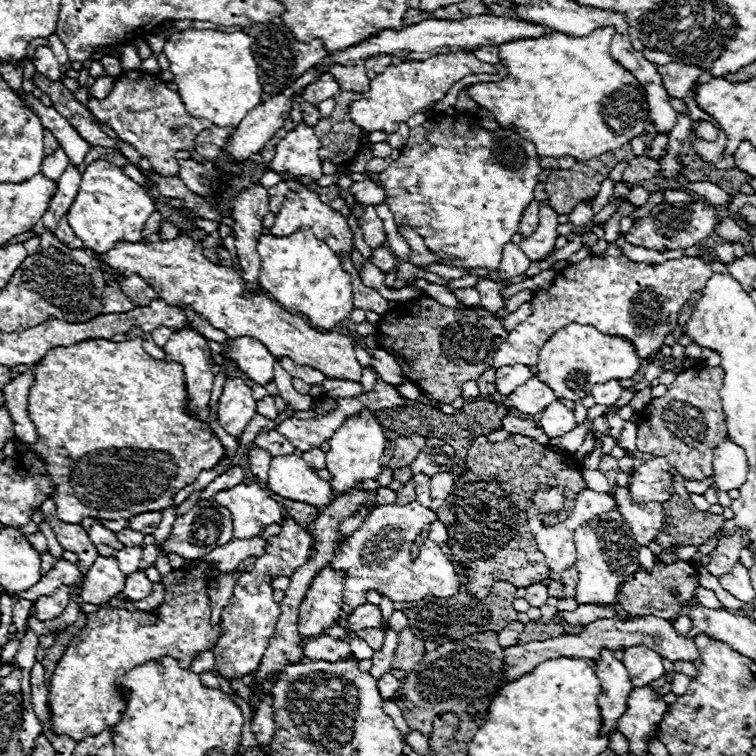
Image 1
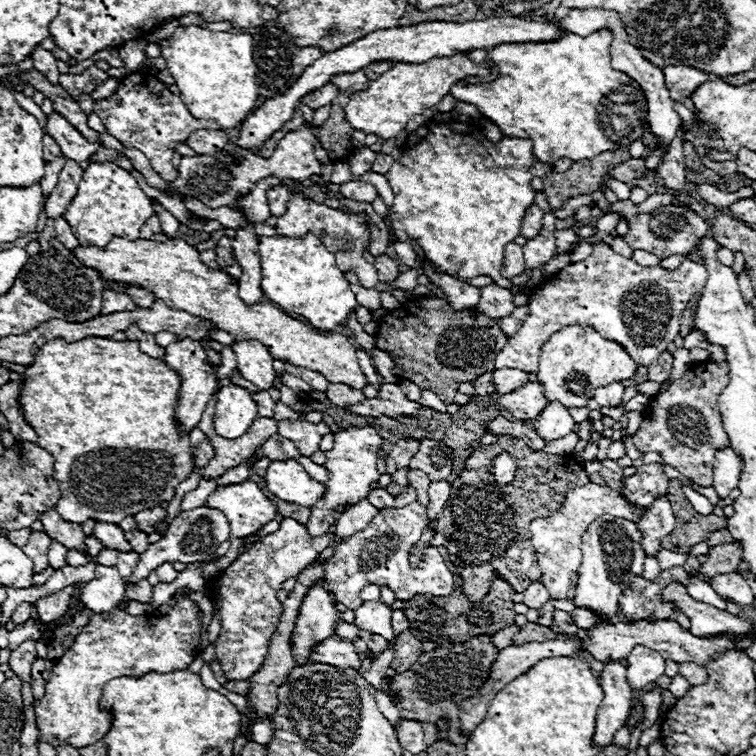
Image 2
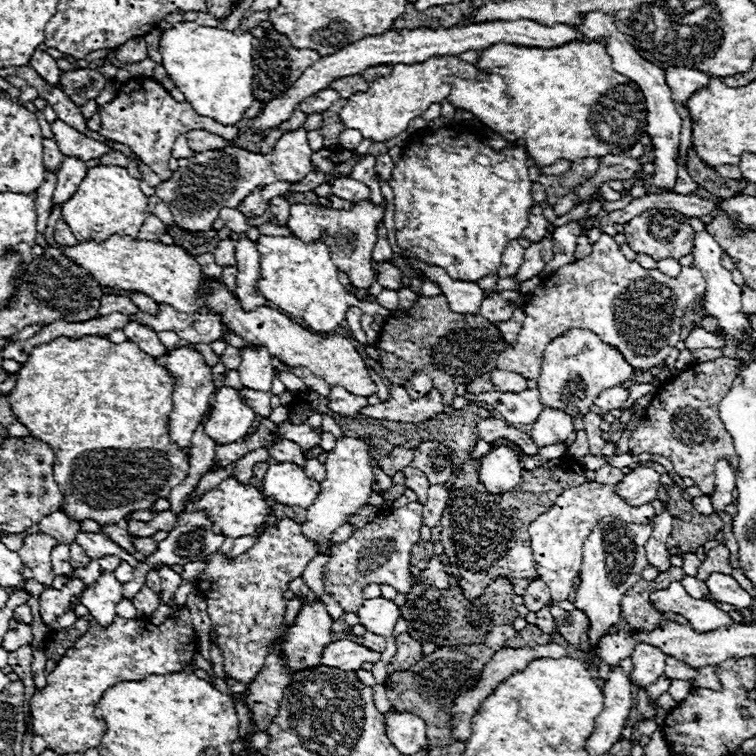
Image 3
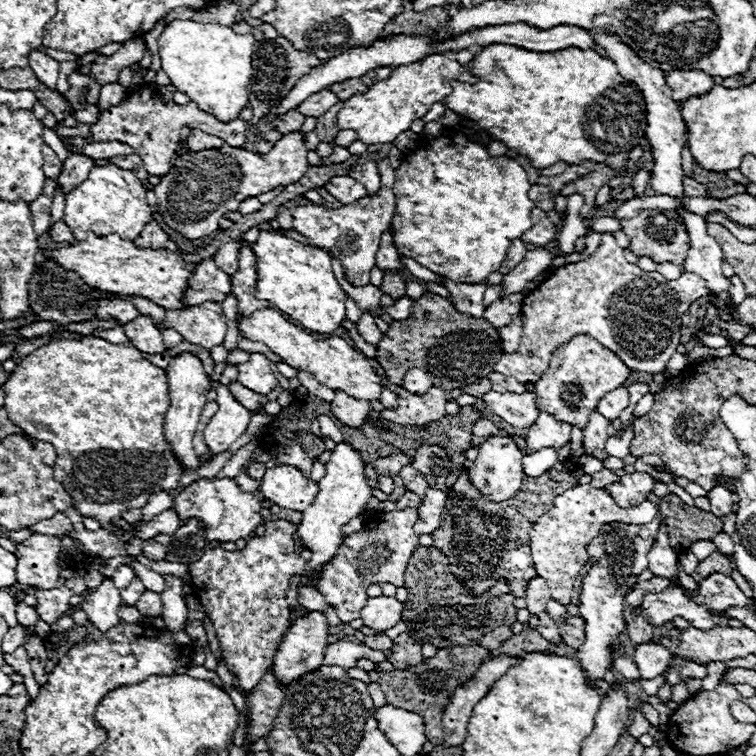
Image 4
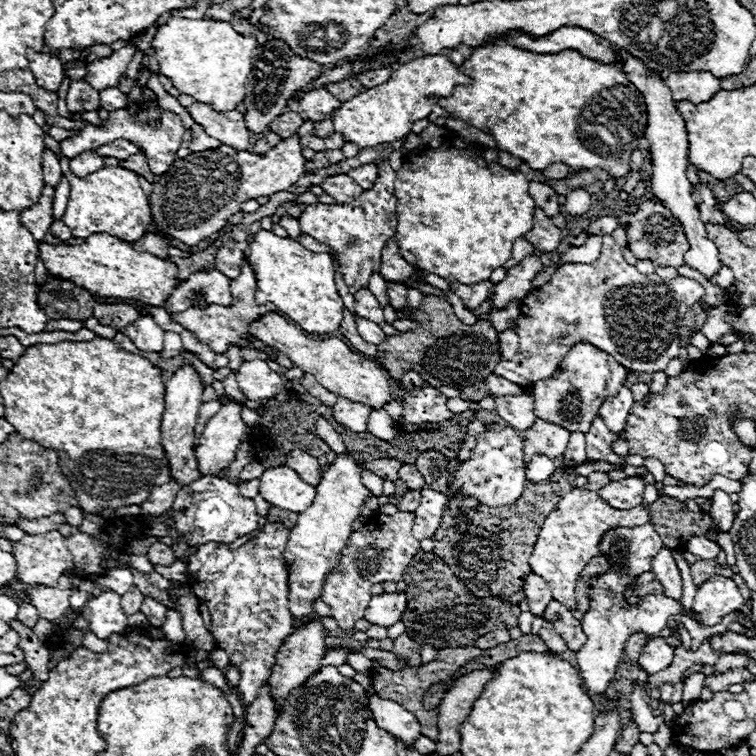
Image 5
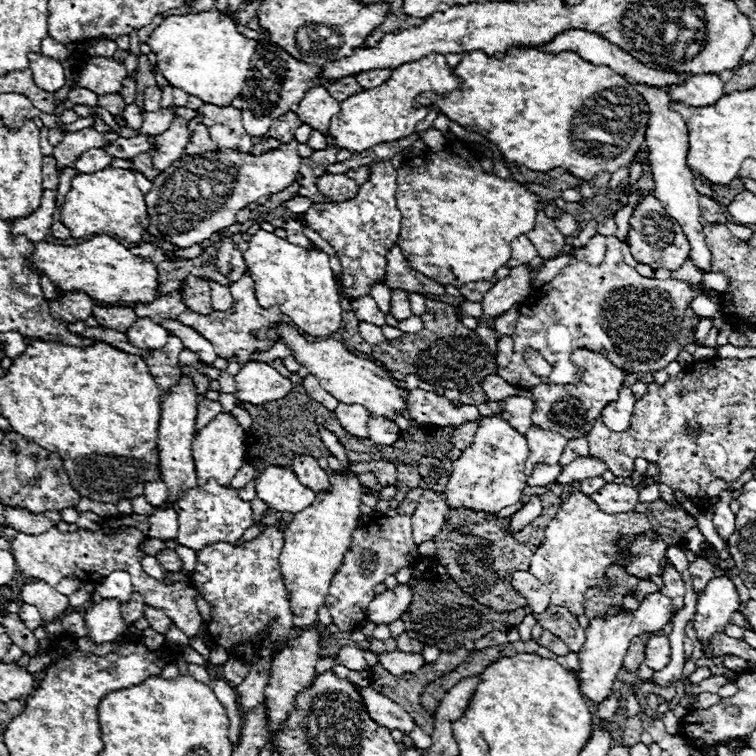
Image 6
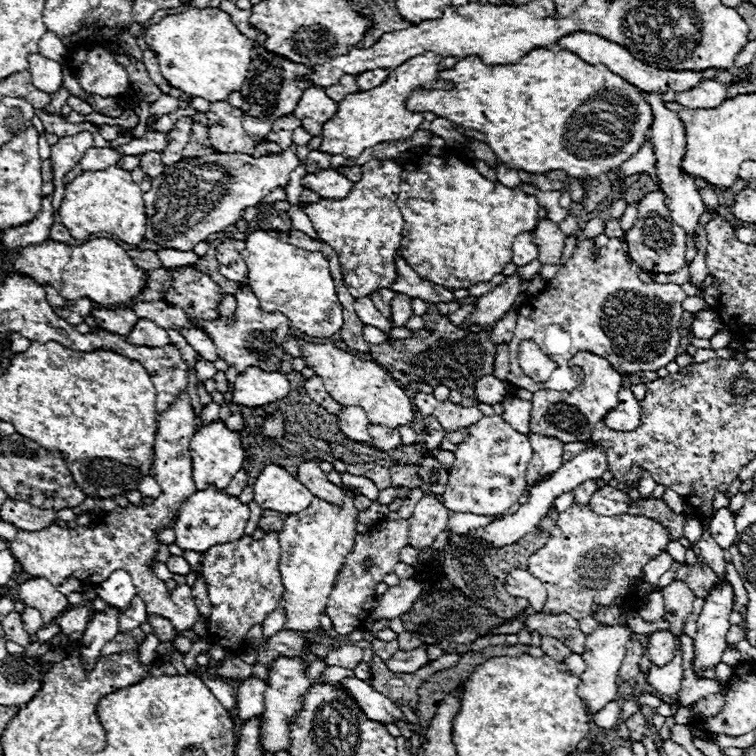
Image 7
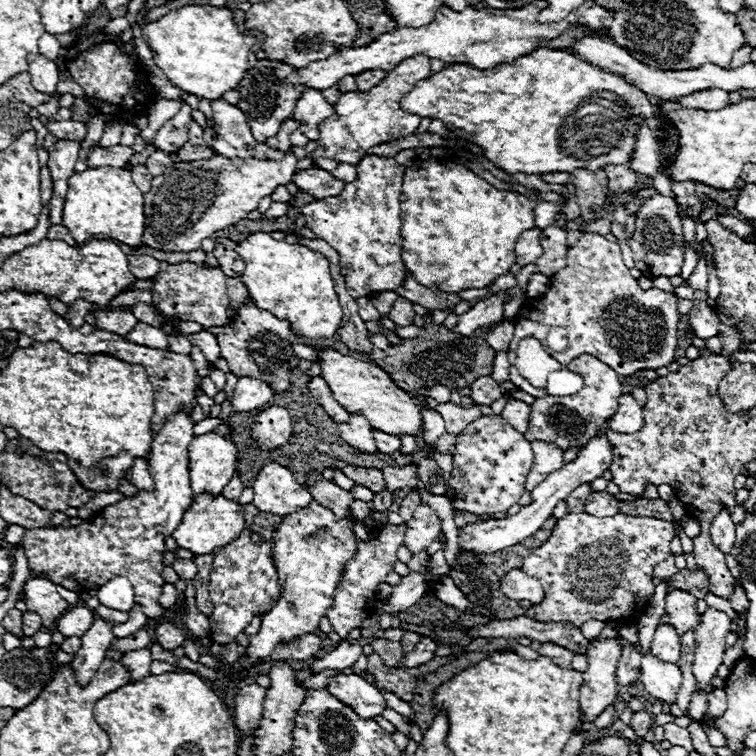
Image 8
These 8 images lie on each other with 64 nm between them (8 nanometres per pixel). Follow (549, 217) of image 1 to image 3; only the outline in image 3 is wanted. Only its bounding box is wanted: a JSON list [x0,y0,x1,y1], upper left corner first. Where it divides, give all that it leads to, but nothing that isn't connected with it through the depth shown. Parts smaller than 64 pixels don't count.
[514,222,554,282]

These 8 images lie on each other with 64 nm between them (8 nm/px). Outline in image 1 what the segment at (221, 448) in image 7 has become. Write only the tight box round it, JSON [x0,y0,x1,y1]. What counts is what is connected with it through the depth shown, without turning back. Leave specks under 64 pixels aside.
[218,376,256,436]

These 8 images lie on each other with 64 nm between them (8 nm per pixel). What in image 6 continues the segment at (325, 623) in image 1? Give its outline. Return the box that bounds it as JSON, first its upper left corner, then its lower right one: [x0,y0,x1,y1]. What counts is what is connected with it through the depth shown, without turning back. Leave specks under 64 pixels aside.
[264,628,322,734]

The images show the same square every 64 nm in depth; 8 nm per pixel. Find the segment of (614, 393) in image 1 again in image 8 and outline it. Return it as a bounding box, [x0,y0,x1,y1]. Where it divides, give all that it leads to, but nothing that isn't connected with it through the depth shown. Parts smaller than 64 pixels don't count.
[606,394,644,432]

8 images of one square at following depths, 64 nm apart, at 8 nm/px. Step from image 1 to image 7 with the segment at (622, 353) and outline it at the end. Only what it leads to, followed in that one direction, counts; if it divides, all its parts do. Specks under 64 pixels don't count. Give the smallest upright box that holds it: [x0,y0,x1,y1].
[530,352,622,444]

